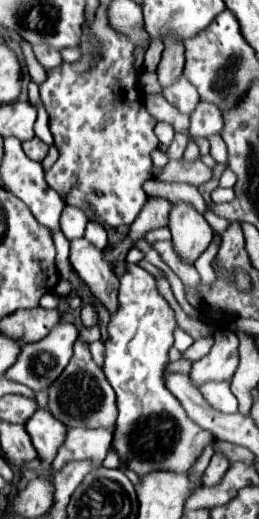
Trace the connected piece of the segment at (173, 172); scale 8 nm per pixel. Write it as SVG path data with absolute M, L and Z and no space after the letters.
M187 159L171 161L165 169L155 169L155 179L169 181L169 183L189 183L189 185L203 185L211 179L211 169L205 167L199 159L193 163Z

